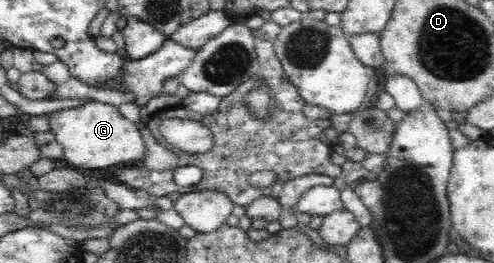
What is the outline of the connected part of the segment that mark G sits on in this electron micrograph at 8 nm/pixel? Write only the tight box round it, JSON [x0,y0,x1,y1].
[49,99,147,169]

